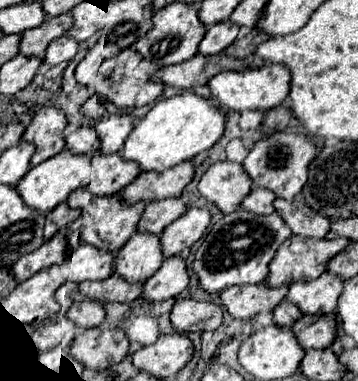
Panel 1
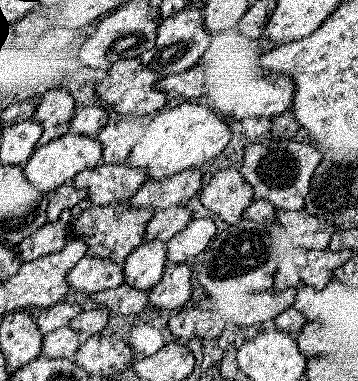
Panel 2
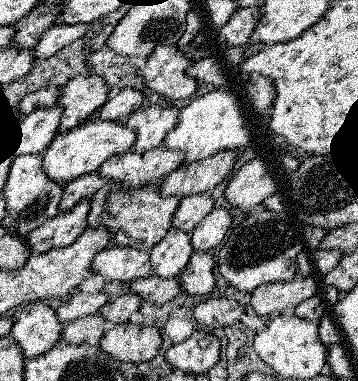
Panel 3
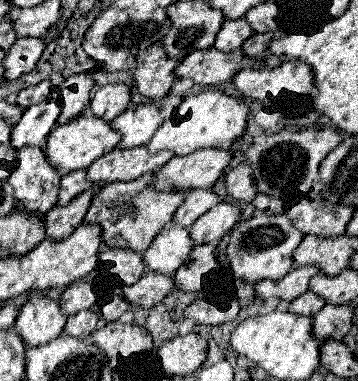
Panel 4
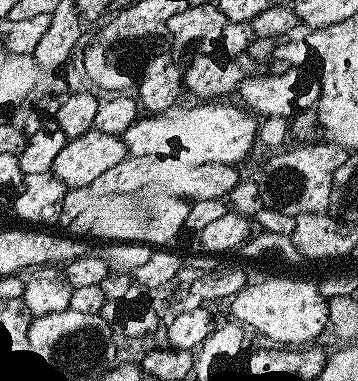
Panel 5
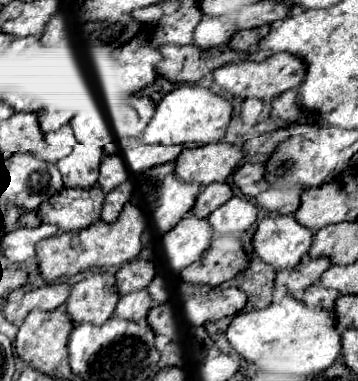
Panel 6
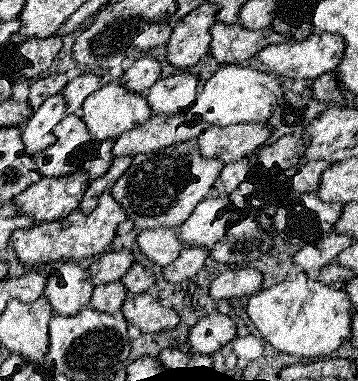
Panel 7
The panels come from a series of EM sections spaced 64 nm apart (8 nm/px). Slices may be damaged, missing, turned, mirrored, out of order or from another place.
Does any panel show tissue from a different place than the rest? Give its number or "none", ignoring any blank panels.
none

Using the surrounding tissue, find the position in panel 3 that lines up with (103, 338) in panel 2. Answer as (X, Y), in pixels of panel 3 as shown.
(127, 329)

